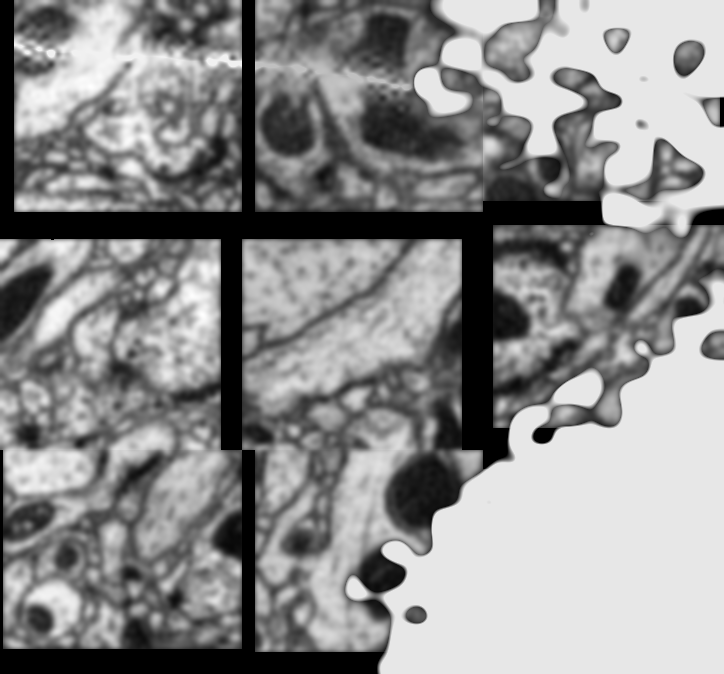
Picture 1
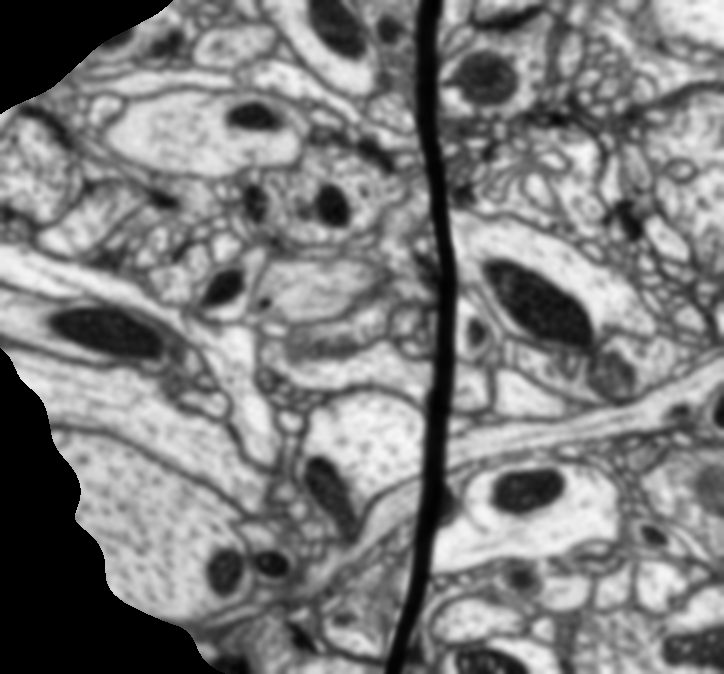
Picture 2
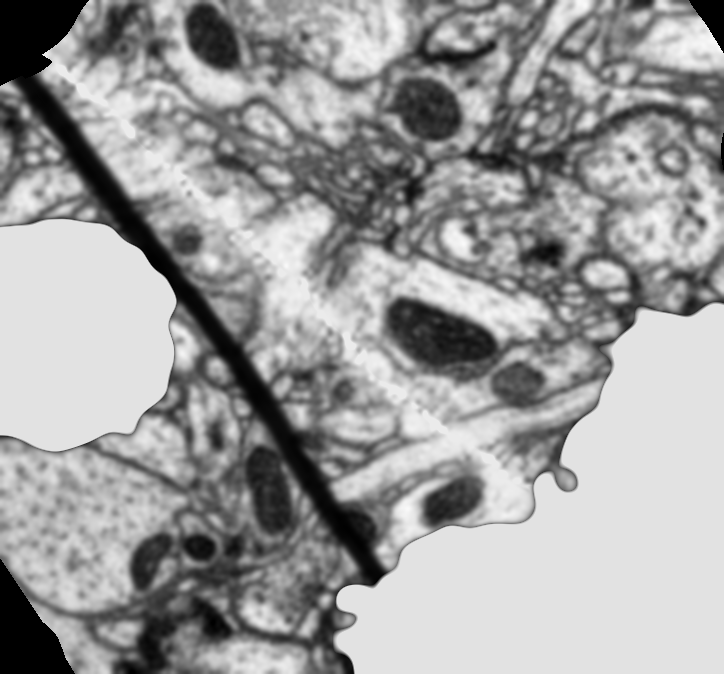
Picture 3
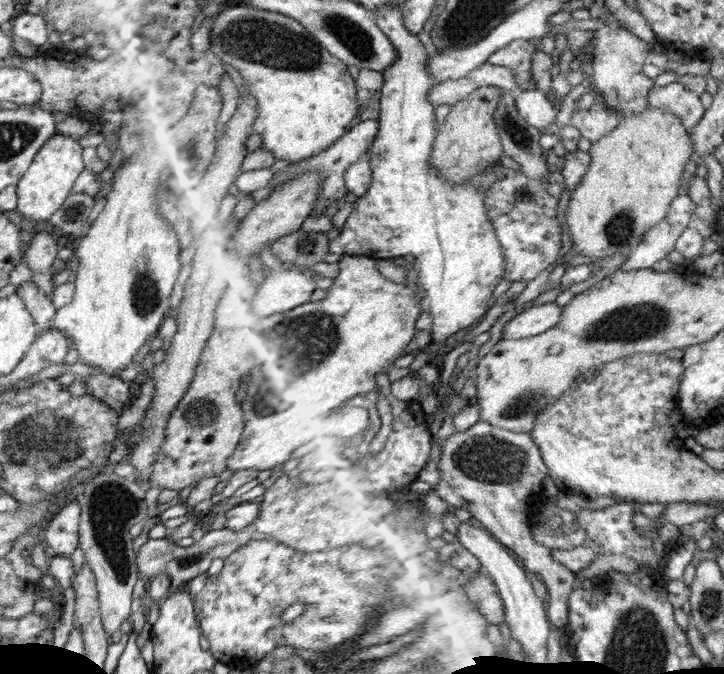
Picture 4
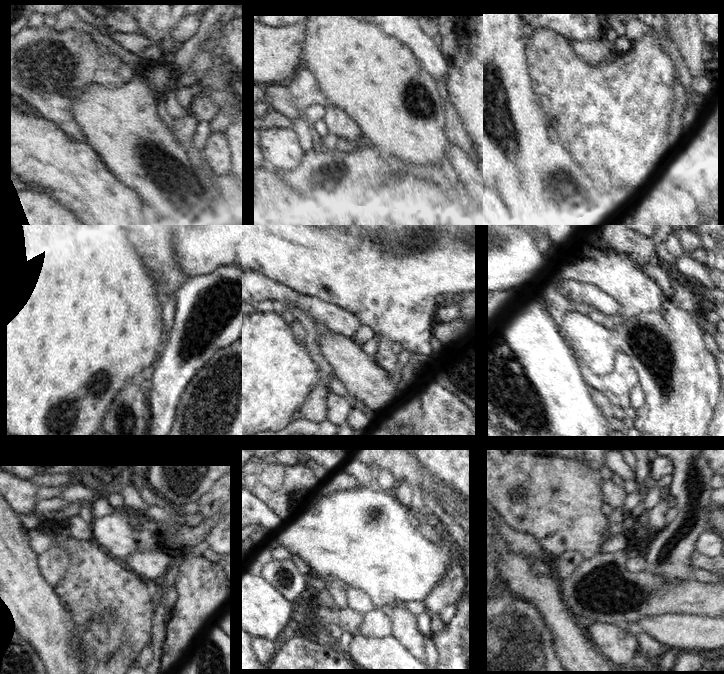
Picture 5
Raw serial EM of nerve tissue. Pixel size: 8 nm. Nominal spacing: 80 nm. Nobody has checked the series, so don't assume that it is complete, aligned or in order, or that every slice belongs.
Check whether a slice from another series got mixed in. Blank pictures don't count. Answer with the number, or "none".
none

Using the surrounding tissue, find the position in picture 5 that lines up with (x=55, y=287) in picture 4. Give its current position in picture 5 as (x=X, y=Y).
(x=349, y=608)

